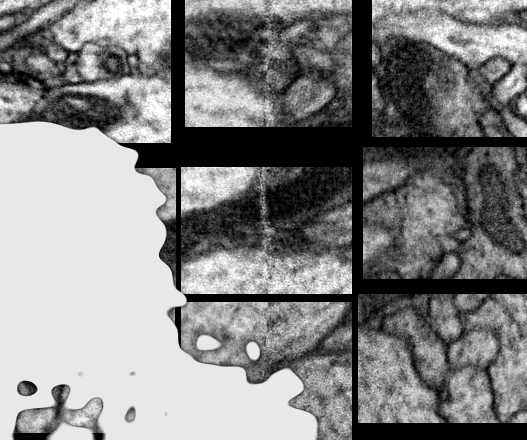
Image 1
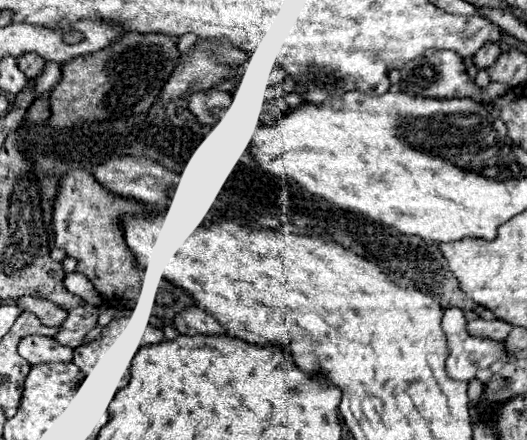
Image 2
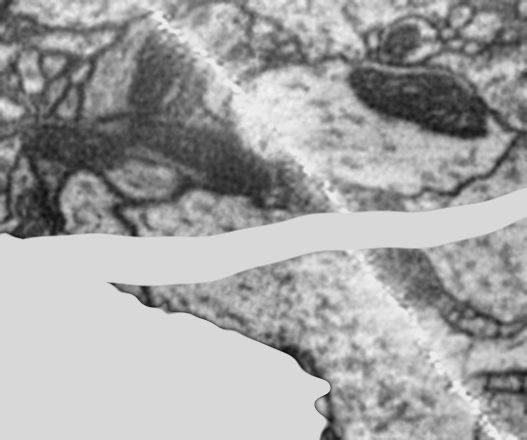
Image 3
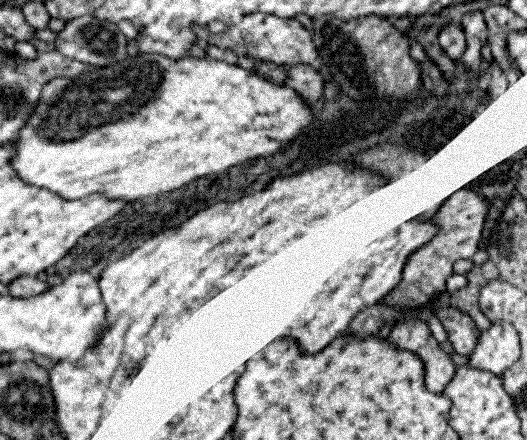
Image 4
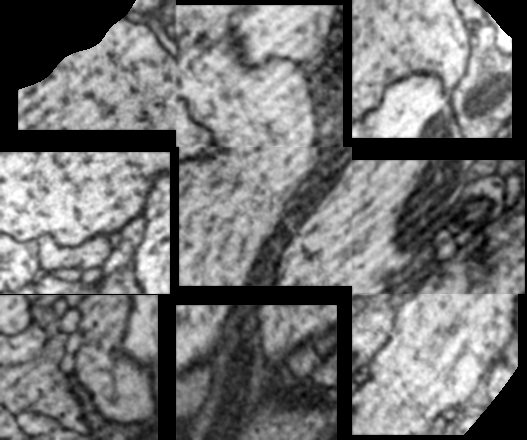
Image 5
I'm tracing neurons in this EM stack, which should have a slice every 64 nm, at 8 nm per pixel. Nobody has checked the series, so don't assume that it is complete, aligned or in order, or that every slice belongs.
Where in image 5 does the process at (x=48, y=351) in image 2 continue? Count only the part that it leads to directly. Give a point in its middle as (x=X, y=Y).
(x=8, y=308)

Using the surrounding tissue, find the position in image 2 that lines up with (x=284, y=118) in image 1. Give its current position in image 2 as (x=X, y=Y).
(x=262, y=150)

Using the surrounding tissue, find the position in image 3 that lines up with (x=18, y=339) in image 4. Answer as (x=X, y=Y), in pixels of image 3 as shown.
(x=494, y=368)

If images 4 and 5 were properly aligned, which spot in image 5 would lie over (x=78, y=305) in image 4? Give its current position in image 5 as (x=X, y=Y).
(x=297, y=31)

